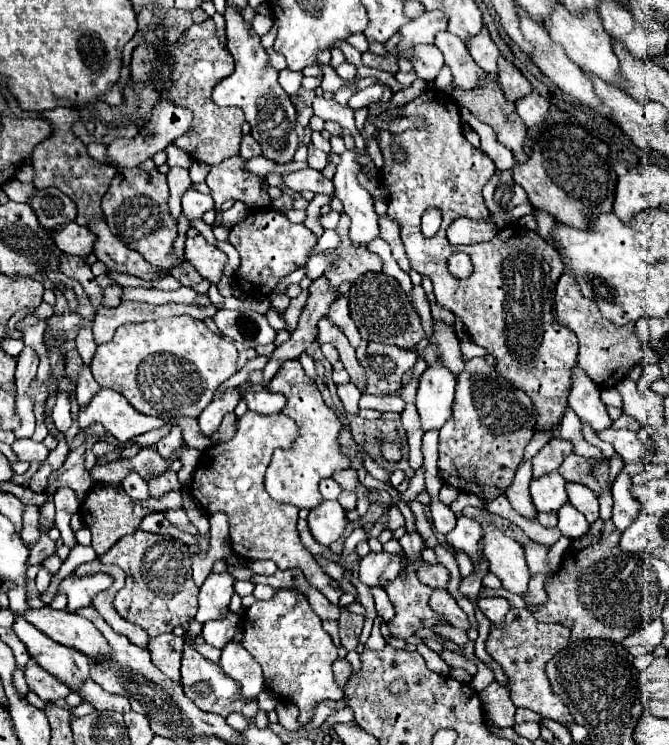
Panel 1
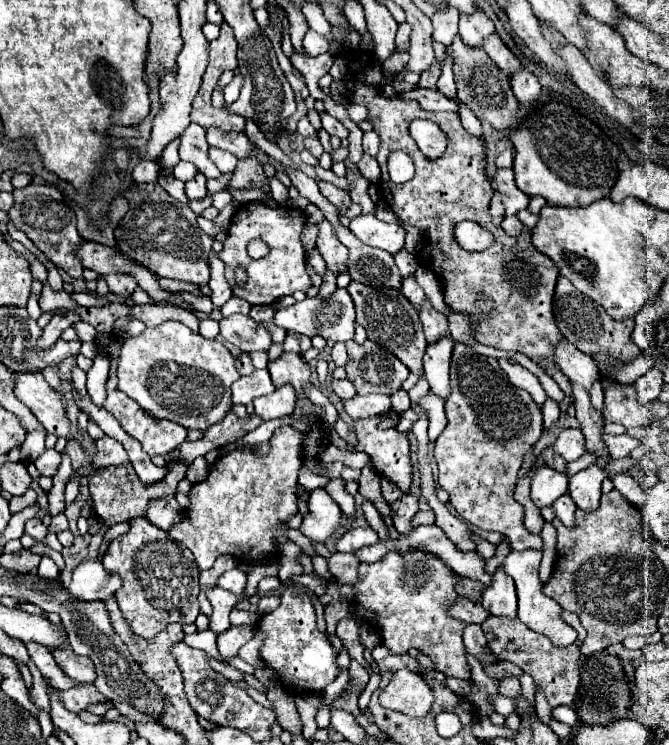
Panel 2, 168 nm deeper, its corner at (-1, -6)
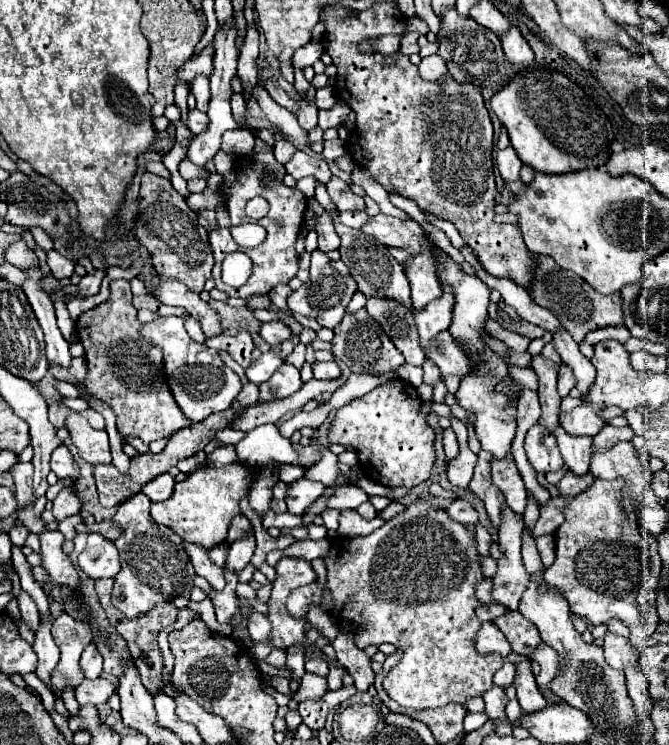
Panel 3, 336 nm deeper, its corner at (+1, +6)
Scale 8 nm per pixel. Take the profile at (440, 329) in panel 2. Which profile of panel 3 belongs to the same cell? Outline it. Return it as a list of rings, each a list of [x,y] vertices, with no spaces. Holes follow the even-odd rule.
[[[422,252],[422,256],[410,258],[406,266],[406,276],[412,288],[412,306],[414,310],[426,308],[428,302],[438,300],[444,292],[434,276],[434,260],[430,260],[430,252]]]

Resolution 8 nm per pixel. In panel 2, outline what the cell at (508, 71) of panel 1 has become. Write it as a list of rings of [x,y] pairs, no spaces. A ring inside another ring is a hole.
[[[494,32],[494,34],[490,34],[486,40],[484,40],[484,44],[482,44],[482,48],[486,50],[486,54],[498,64],[498,68],[500,70],[504,70],[504,72],[516,72],[516,70],[520,70],[520,60],[512,54],[512,50],[500,40],[500,36]]]

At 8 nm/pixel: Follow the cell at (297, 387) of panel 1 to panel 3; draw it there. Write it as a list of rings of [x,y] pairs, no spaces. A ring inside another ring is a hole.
[[[268,322],[260,326],[260,336],[270,344],[270,346],[280,346],[282,342],[292,338],[290,328],[284,322]]]

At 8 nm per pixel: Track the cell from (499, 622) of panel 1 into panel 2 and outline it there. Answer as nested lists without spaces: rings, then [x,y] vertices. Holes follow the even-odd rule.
[[[502,566],[494,572],[492,584],[482,596],[482,606],[492,616],[516,616],[516,586]]]

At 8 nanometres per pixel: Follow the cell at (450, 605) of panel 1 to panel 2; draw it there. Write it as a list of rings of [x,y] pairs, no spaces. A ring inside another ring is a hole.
[[[476,624],[466,626],[466,630],[464,630],[464,646],[466,646],[466,652],[472,654],[482,666],[490,666],[490,664],[498,662],[494,652],[488,650],[488,642],[486,642],[486,636],[484,636],[482,628],[476,626]]]

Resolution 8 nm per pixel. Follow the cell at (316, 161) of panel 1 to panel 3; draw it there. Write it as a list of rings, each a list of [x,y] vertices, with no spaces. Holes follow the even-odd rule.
[[[302,98],[302,108],[298,112],[298,124],[306,132],[310,132],[318,126],[318,108],[316,108],[316,104],[310,104],[306,98]]]

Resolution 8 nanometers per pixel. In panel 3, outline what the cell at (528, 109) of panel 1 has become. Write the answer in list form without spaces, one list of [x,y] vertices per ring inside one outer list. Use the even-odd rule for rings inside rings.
[[[512,26],[500,40],[502,40],[502,48],[504,48],[504,54],[506,54],[506,60],[512,66],[522,70],[522,68],[534,64],[534,52],[528,46],[528,42],[522,38],[518,28]]]

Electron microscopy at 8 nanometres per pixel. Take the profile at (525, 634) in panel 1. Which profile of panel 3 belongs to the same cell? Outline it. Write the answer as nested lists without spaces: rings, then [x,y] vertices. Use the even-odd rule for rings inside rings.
[[[508,610],[506,614],[498,616],[494,624],[502,630],[502,634],[506,636],[516,654],[528,656],[530,652],[534,652],[534,648],[538,648],[538,644],[542,644],[542,638],[538,636],[534,624],[530,624],[524,616],[520,616],[514,610]]]

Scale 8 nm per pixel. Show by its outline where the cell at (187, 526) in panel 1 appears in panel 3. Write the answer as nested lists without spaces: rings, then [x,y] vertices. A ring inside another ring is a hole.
[[[166,472],[166,474],[160,474],[156,476],[154,480],[150,480],[142,492],[152,500],[152,502],[162,502],[162,500],[168,500],[172,496],[172,490],[174,490],[174,478]]]

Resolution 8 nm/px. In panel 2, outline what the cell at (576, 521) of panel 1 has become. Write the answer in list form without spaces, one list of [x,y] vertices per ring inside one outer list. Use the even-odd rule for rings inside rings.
[[[564,494],[564,496],[560,496],[554,504],[552,504],[552,508],[554,508],[554,512],[556,512],[556,516],[566,524],[566,526],[572,526],[574,524],[574,512],[576,512],[576,504],[574,504],[574,500],[568,496],[568,494]]]

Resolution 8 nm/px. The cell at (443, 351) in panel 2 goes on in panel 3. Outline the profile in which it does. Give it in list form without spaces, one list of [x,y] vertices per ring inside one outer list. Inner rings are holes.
[[[444,294],[442,300],[430,302],[422,312],[416,312],[414,318],[420,332],[420,344],[426,354],[428,354],[430,344],[434,344],[434,336],[438,332],[448,330],[452,322],[452,304],[454,304],[454,296]]]

